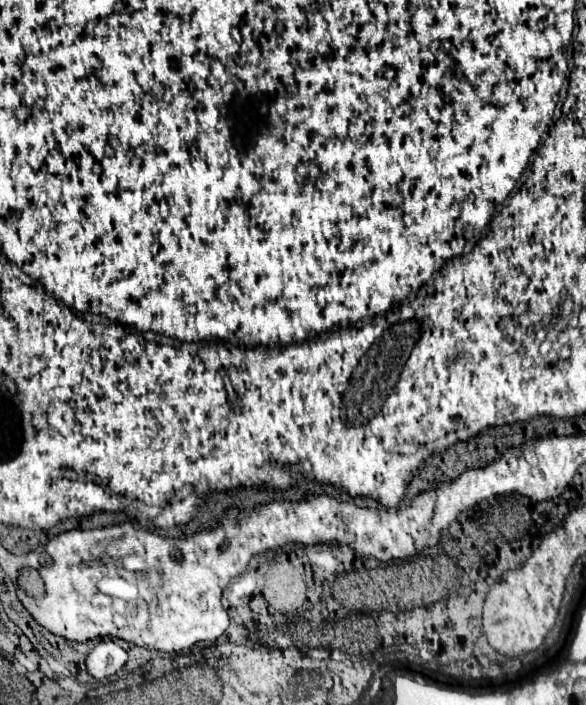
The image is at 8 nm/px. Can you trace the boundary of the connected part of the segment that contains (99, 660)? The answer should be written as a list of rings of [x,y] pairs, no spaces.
[[[101,640],[87,656],[87,670],[93,678],[107,678],[127,662],[127,652],[113,640]]]

